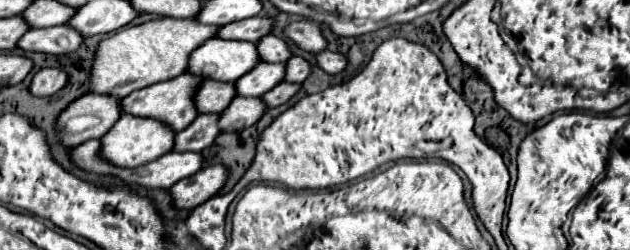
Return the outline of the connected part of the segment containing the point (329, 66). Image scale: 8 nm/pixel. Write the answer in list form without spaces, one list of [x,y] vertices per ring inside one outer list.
[[[329,49],[315,53],[315,65],[325,73],[341,73],[347,67],[347,59],[341,53],[333,53]]]

